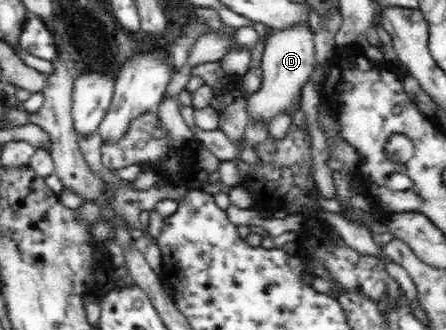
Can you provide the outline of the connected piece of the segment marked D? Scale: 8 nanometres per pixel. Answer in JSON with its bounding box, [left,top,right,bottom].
[247,18,315,124]

